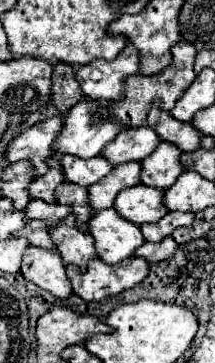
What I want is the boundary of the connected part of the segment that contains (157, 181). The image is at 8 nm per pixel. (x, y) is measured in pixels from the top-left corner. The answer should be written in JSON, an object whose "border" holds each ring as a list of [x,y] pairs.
{"border":[[[159,144],[151,156],[147,156],[141,162],[141,184],[153,186],[153,188],[163,188],[167,190],[169,186],[175,184],[175,180],[181,176],[185,170],[179,164],[179,148],[175,144]]]}

